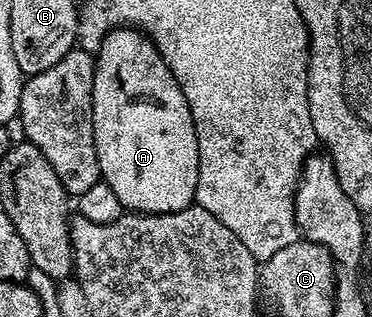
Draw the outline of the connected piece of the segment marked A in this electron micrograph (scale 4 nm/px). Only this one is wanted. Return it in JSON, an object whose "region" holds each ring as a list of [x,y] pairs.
{"region":[[[115,27],[105,39],[99,51],[96,52],[95,81],[93,82],[93,128],[95,129],[95,153],[99,157],[99,169],[104,183],[115,189],[119,201],[133,213],[148,213],[162,215],[168,211],[181,211],[194,202],[197,194],[197,178],[199,177],[199,145],[195,133],[195,121],[191,117],[191,109],[187,105],[187,97],[183,97],[183,89],[179,89],[179,81],[171,73],[167,61],[152,39],[144,31],[136,27]]]}

